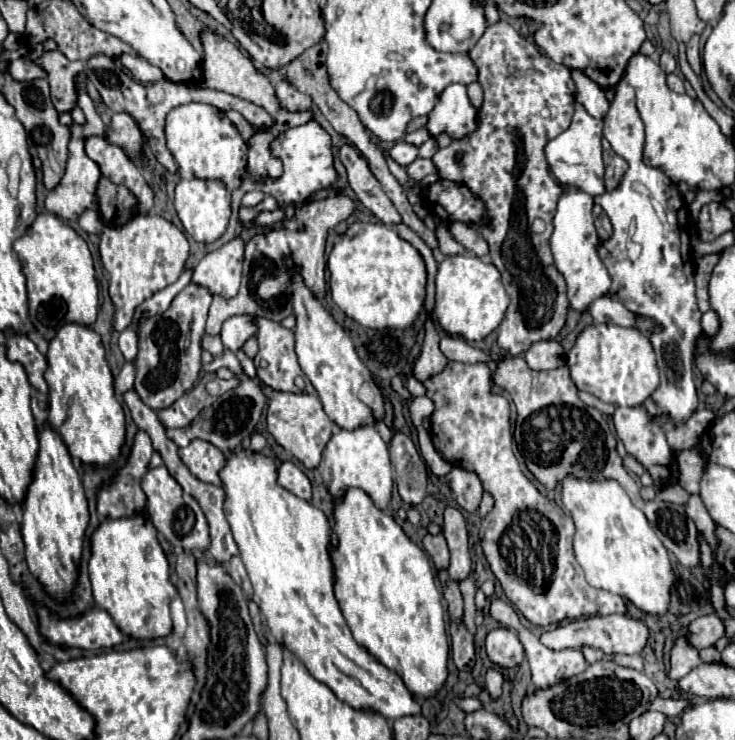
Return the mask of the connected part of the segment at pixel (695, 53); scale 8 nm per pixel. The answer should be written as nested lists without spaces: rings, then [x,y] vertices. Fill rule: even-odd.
[[[699,34],[693,36],[687,42],[687,60],[691,64],[691,68],[695,70],[695,74],[701,74],[701,56],[699,56]]]

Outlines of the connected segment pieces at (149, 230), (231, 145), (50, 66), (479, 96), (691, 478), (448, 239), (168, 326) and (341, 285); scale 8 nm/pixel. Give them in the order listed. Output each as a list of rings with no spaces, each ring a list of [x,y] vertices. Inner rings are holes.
[[[145,214],[135,216],[131,222],[121,226],[103,226],[101,234],[101,260],[105,270],[109,272],[109,294],[117,308],[115,312],[115,330],[125,330],[131,326],[135,308],[151,298],[155,292],[173,284],[183,272],[185,260],[189,256],[189,242],[185,234],[171,224],[171,221]]]
[[[183,104],[167,114],[167,148],[179,164],[181,178],[221,180],[229,192],[237,190],[247,174],[247,144],[225,112],[211,104]]]
[[[59,50],[45,52],[37,64],[47,70],[51,98],[57,112],[71,112],[77,106],[77,78],[83,72],[83,62],[67,60]]]
[[[479,82],[467,84],[467,94],[469,94],[471,104],[473,104],[475,108],[479,108],[481,102],[483,102],[483,90],[481,90],[481,84],[479,84]]]
[[[695,448],[679,452],[675,460],[677,460],[677,468],[679,468],[679,476],[677,476],[679,486],[683,486],[689,494],[697,494],[707,460]]]
[[[437,226],[437,240],[439,240],[439,250],[443,252],[443,254],[465,254],[467,250],[449,234],[449,230],[447,228],[443,228],[443,226]]]
[[[189,284],[183,288],[169,310],[161,316],[151,316],[139,324],[139,352],[135,358],[137,376],[135,390],[141,400],[153,410],[171,406],[187,390],[193,388],[201,370],[201,338],[205,334],[207,310],[211,304],[211,294],[207,288]],[[189,340],[189,344],[185,342]]]
[[[355,222],[349,226],[349,230],[343,234],[341,242],[333,246],[333,252],[329,256],[329,272],[331,272],[331,298],[333,302],[355,322],[359,322],[365,328],[409,328],[425,300],[425,282],[427,282],[427,270],[421,254],[403,238],[399,238],[397,230],[387,224],[371,224],[371,222]]]

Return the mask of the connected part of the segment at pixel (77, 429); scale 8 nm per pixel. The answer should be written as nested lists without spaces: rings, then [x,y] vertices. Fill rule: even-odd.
[[[67,324],[57,336],[49,342],[47,362],[51,360],[45,380],[49,384],[49,418],[47,422],[59,432],[69,454],[81,460],[85,466],[109,466],[113,460],[121,456],[121,448],[125,444],[125,412],[113,390],[113,374],[105,360],[105,348],[97,332],[87,326]]]

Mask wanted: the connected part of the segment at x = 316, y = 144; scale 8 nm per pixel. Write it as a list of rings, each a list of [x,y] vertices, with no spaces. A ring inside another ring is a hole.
[[[309,120],[301,126],[293,126],[279,132],[273,138],[269,148],[271,148],[271,154],[283,162],[283,174],[279,178],[263,178],[259,182],[259,188],[265,194],[277,198],[279,202],[285,202],[285,204],[307,202],[315,192],[323,188],[331,190],[331,186],[337,182],[337,170],[333,166],[331,136],[317,120]]]

